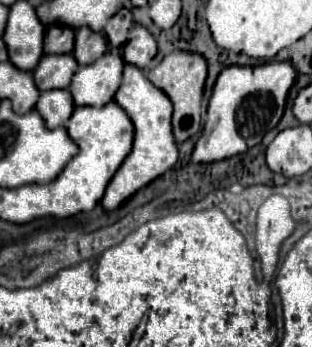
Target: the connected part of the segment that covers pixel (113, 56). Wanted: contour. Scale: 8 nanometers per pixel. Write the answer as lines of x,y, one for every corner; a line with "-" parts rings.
111,49
95,63
79,67
69,87
75,103
93,107
107,105
121,83
123,65
125,63
121,53
117,49

